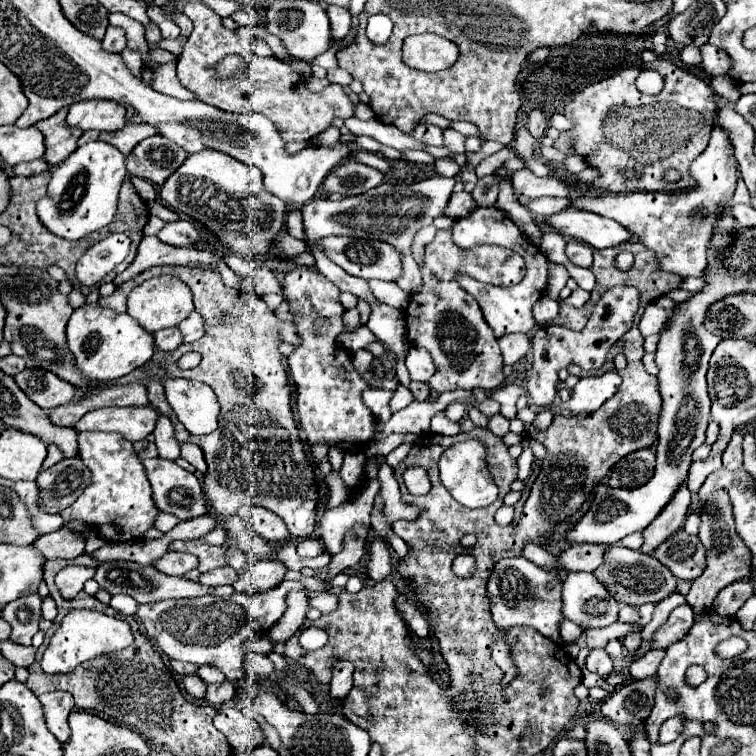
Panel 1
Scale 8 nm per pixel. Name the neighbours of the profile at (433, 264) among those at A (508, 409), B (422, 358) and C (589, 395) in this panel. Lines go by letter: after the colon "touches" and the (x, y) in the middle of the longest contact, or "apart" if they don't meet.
A: touches (497, 387)
B: touches (430, 357)
C: apart

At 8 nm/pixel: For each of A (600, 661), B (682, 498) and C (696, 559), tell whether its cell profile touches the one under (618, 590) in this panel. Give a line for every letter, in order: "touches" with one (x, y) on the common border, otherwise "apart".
A: apart
B: touches (645, 551)
C: touches (665, 566)

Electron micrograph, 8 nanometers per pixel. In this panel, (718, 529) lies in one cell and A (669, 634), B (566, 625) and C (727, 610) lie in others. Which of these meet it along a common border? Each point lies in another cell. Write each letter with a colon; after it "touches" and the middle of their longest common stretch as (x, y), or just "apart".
A: touches (690, 606)
B: apart
C: touches (725, 587)

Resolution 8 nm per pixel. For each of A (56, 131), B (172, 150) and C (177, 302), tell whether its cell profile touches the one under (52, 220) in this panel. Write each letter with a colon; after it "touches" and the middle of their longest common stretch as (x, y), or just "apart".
A: touches (64, 159)
B: touches (126, 166)
C: apart

